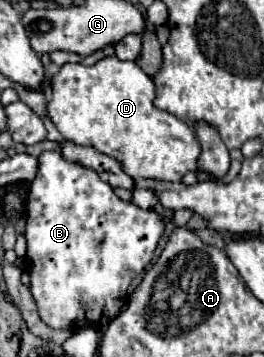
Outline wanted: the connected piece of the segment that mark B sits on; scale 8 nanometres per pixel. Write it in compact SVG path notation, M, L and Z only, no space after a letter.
M56 150L38 156L38 174L26 196L26 220L26 256L32 262L28 288L38 306L38 314L46 326L72 332L84 326L100 330L104 322L108 324L108 320L120 314L130 284L152 262L154 250L166 228L158 212L142 210L132 202L120 200L94 170L66 162Z

